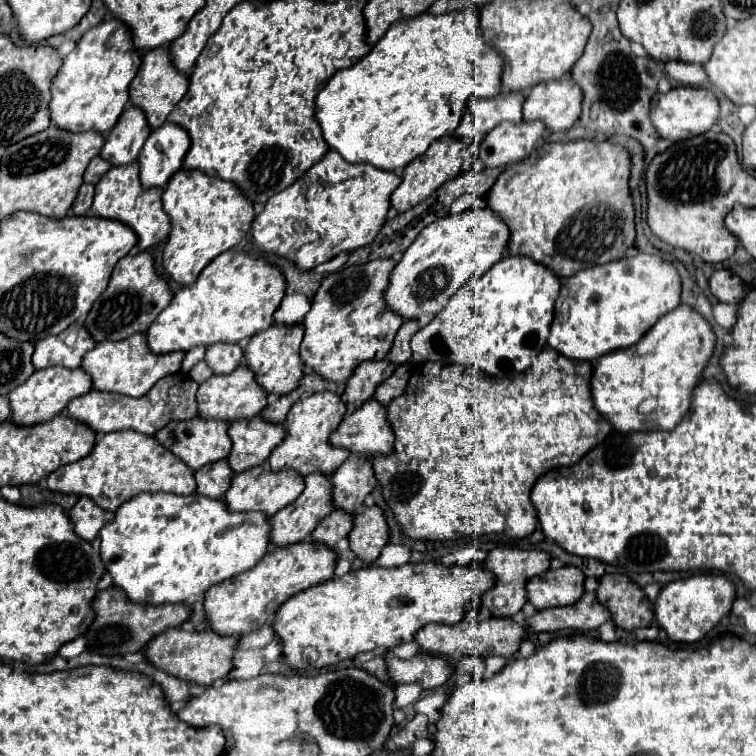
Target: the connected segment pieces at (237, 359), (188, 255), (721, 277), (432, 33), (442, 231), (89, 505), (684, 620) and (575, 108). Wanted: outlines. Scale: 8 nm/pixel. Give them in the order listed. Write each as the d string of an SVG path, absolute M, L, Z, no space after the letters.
M225 343L211 345L207 347L205 353L205 363L217 375L227 375L235 371L241 365L241 359L243 359L243 349L239 345L225 345Z
M187 169L177 171L171 177L171 181L167 183L167 187L163 191L163 209L171 219L171 233L169 233L165 249L163 249L163 269L175 283L181 283L181 285L193 285L195 279L199 277L199 273L219 253L229 251L247 235L247 231L251 229L251 221L255 219L253 205L239 193L239 189L233 183L213 179L201 171L187 171Z
M715 271L711 277L709 277L709 289L711 293L717 297L717 301L721 303L739 303L743 299L743 285L741 285L741 279L731 273L731 271Z
M463 11L445 15L423 13L391 25L357 65L337 71L317 95L315 115L325 143L347 163L369 163L381 171L401 173L401 169L425 153L433 141L457 129L461 109L469 97L491 99L501 91L501 69L503 59L497 51L491 49L481 35L465 29Z
M471 207L463 213L437 219L435 223L427 225L417 235L417 239L403 253L403 259L395 265L389 285L385 289L385 297L383 297L385 305L389 309L393 309L393 313L397 313L403 319L417 319L419 321L425 315L437 315L445 307L449 297L453 293L457 293L457 289L461 289L473 275L481 277L489 267L493 267L501 259L503 249L507 247L507 239L509 239L509 229L491 209Z
M79 497L75 507L69 511L69 521L75 529L75 533L83 541L93 541L99 533L99 529L113 519L113 513L105 513L105 509L97 507L89 497Z
M691 575L667 583L653 603L659 627L675 643L695 643L705 637L729 611L735 601L735 587L723 575Z
M569 75L563 81L545 81L529 89L523 121L541 121L551 133L567 131L581 115L581 99L581 89Z

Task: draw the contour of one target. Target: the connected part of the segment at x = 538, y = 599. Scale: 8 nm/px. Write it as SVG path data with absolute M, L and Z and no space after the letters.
M577 567L549 569L527 581L527 599L535 609L573 605L583 595L583 581L585 575Z

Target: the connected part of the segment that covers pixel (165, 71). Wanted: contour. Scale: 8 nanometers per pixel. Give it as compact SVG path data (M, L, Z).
M153 49L151 53L147 53L143 57L141 67L139 67L135 79L129 85L129 101L131 101L131 105L139 107L145 113L145 119L147 119L151 131L155 131L155 129L159 129L167 121L167 115L173 111L173 107L187 93L187 87L189 87L187 75L179 73L173 67L167 49Z

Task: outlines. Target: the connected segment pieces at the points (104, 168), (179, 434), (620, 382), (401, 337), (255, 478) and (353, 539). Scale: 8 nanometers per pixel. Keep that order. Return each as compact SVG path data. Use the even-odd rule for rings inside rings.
M97 155L97 157L89 163L89 167L87 167L85 175L83 175L83 181L85 181L85 183L91 183L91 185L97 185L99 179L101 179L107 171L109 171L107 161L103 161L103 159Z
M199 417L189 421L171 421L163 429L159 429L153 437L159 441L167 451L171 451L175 457L179 457L185 465L189 465L193 471L201 469L207 463L215 463L219 459L225 459L231 451L231 439L227 435L229 423L225 421L203 421Z
M679 305L663 315L637 345L597 359L591 375L595 409L619 433L671 431L689 409L689 395L701 379L701 371L707 365L713 347L715 335L711 325L693 307ZM649 397L657 399L657 409L649 415L639 415L637 407Z
M403 321L401 329L397 331L397 337L393 341L393 349L389 351L389 361L393 361L395 365L403 365L411 359L411 349L409 349L409 341L413 337L413 333L419 329L417 321Z
M265 465L247 469L243 473L233 475L231 487L225 493L223 501L231 513L241 513L241 511L261 511L265 515L273 515L291 501L295 501L297 493L303 491L303 479L295 471L281 471L281 473L271 473Z
M365 507L353 515L353 529L349 533L349 549L367 565L371 565L389 541L385 515L379 507Z

